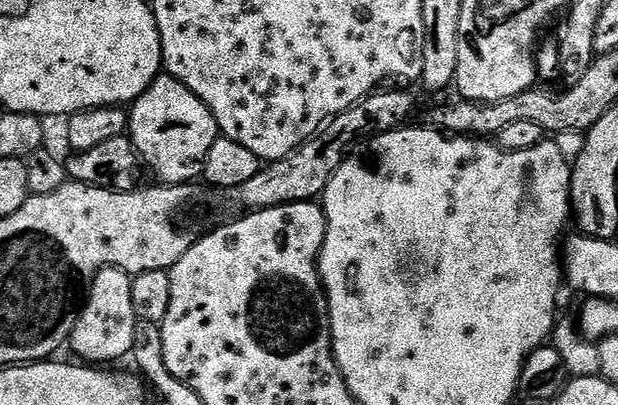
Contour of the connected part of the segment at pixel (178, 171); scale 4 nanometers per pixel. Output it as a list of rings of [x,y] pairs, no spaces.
[[[163,72],[130,107],[129,137],[140,159],[151,165],[160,183],[187,184],[190,178],[202,175],[205,152],[213,148],[213,140],[220,137],[220,132],[209,107],[181,80]]]

